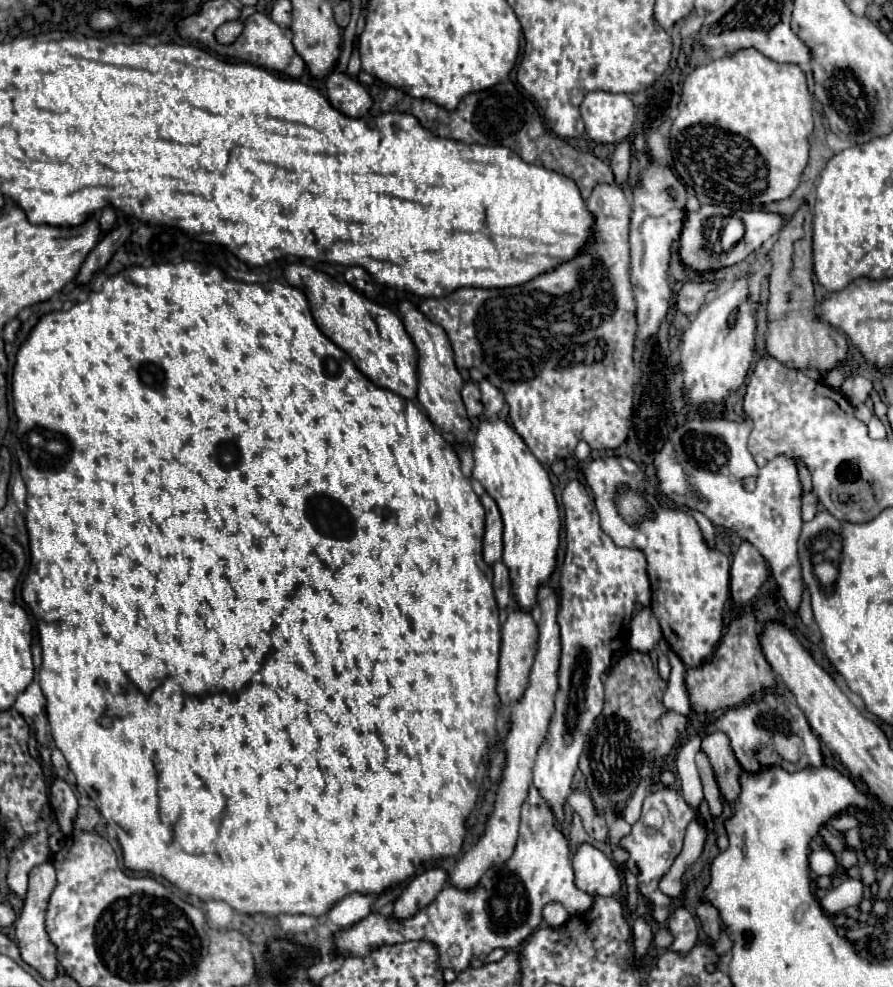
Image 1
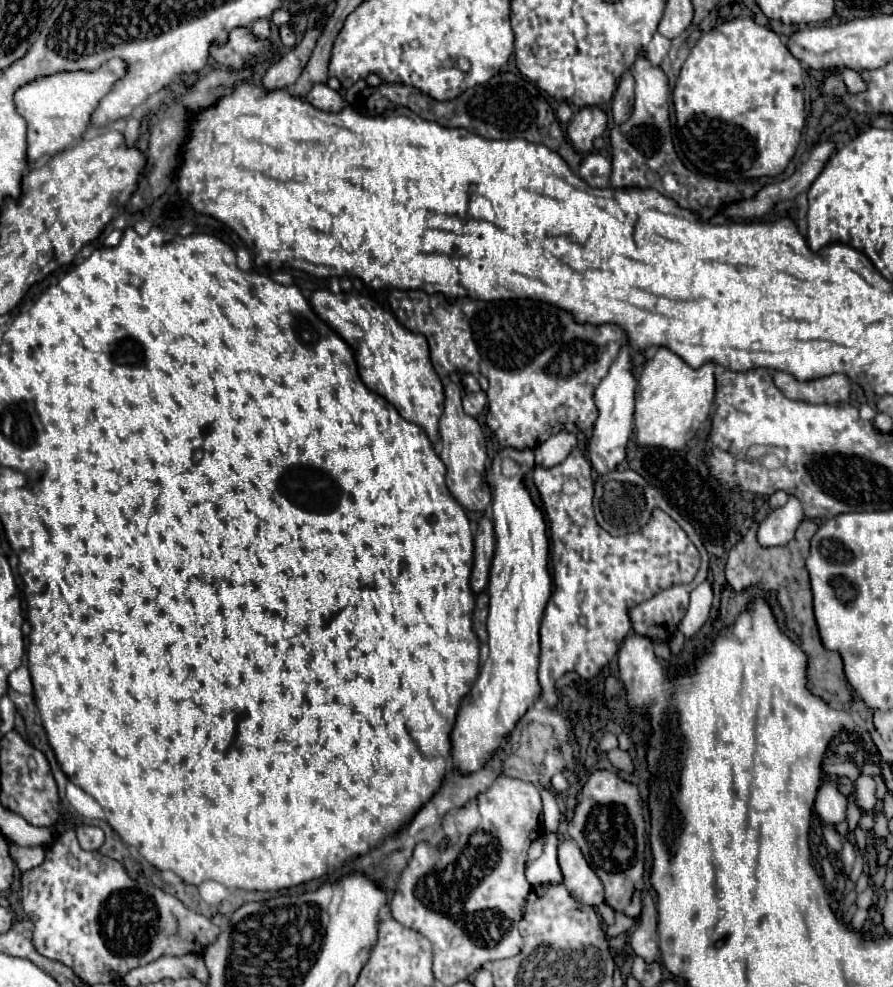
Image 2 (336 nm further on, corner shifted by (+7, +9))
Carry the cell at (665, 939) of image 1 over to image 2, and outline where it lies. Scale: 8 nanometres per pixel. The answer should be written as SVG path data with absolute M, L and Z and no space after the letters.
M648 889L643 890L643 912L641 924L635 928L631 936L631 948L637 956L641 956L647 964L653 964L659 958L657 948L657 920L655 920L655 902Z

